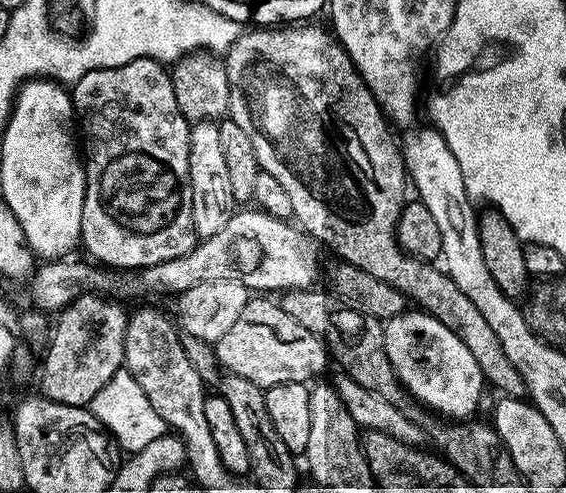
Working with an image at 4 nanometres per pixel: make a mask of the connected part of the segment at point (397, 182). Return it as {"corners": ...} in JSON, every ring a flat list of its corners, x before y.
{"corners":[[317,23,253,27,239,34,223,57,229,84,228,116,251,139,260,168,275,175,287,190,296,224,314,242,330,245,344,264,359,267,367,275,383,279,383,283,391,283,412,304,413,301,417,304,414,306,439,319,443,327,463,339,463,347,471,351,475,363,479,363,479,371,490,386,498,389,498,394,524,398,527,390,523,375,515,371,515,363,507,359,503,343,499,343,475,303,436,264,413,257,398,245,397,220,407,202,407,170,398,138,397,141,393,138,390,122,340,41,328,28,320,29,313,24]]}

